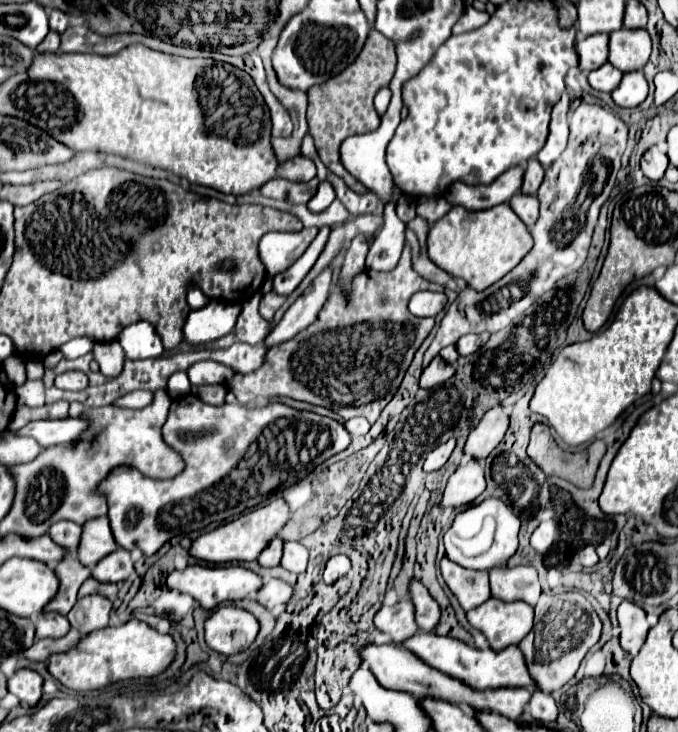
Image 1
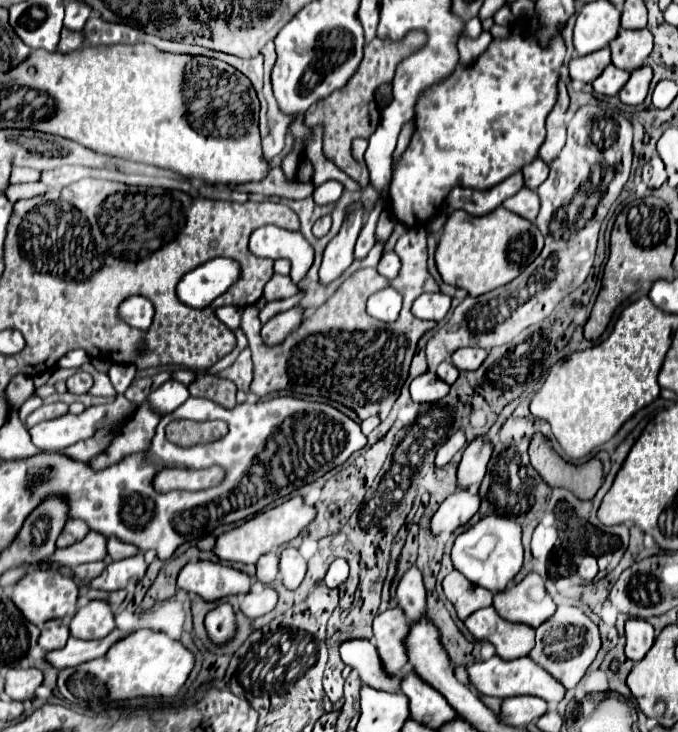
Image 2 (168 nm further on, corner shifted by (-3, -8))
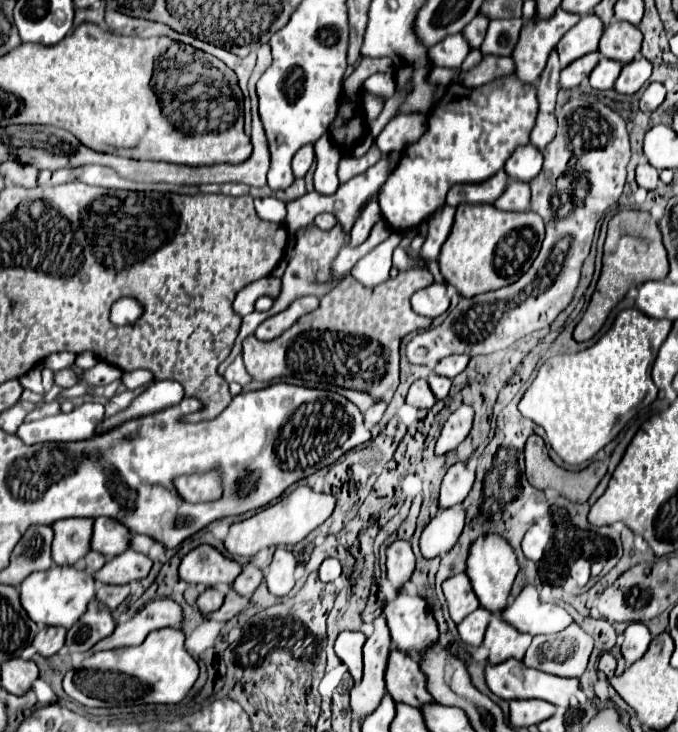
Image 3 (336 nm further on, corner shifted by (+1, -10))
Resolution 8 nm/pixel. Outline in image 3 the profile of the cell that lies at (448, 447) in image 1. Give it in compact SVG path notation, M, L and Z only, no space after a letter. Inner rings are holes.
M459 406L445 422L443 430L441 430L441 436L437 440L437 446L435 446L435 452L437 454L445 454L445 452L451 452L455 450L469 434L471 430L471 422L473 422L473 408L471 406Z

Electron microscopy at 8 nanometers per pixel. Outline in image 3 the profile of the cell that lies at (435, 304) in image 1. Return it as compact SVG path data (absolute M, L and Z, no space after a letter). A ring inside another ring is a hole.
M433 282L421 290L417 290L411 298L413 310L421 316L441 316L447 308L449 308L449 296L447 296L447 288L443 282Z

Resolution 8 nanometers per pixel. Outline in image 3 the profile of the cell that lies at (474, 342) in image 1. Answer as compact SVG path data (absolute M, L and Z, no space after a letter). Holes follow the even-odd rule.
M463 354L463 356L447 356L435 366L435 374L445 376L445 378L455 378L457 374L461 374L465 370L467 364L469 364L467 354Z

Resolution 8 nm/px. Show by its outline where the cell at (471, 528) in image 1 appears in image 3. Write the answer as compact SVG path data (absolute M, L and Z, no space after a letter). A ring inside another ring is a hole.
M485 534L485 536L477 538L471 544L469 558L467 558L467 574L469 574L471 582L473 582L473 590L475 590L475 594L479 598L481 608L489 610L491 614L499 614L499 612L505 610L513 580L517 576L517 570L519 570L519 566L517 566L515 552L507 544L505 538L501 538L497 534Z

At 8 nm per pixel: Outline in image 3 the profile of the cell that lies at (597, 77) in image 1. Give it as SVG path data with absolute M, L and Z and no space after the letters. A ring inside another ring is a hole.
M601 58L599 64L593 68L593 72L589 74L589 84L595 90L611 90L619 72L621 72L623 64L609 60L609 58Z

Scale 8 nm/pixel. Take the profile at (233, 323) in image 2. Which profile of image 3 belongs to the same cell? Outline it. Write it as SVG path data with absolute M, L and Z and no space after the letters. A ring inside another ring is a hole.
M261 278L261 280L251 282L251 284L245 286L243 290L239 290L236 295L235 302L233 302L235 312L241 314L241 316L253 312L253 310L255 310L255 300L257 300L259 296L263 296L263 294L273 294L275 288L277 288L277 286L271 282L271 278Z

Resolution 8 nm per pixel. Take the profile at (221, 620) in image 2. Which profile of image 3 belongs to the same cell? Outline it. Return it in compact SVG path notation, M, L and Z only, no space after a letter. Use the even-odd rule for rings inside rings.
M205 588L199 598L197 598L197 606L201 610L201 614L207 614L207 612L215 612L219 610L219 606L223 604L223 598L225 594L219 590L219 588Z

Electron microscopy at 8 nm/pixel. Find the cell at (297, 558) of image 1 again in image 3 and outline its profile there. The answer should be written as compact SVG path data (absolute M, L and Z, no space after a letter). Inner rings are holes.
M285 548L275 550L273 562L269 564L267 574L265 574L267 588L273 596L285 596L295 586L295 576L293 576L295 564L297 562L289 550L285 550Z

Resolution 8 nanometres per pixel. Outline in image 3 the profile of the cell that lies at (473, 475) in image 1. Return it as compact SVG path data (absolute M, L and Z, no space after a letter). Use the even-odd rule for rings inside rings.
M455 506L451 510L441 510L423 530L419 548L423 558L437 558L447 554L461 536L465 524L465 510Z

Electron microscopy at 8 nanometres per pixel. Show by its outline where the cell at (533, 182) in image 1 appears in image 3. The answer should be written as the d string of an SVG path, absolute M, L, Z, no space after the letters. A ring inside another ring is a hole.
M525 144L517 146L511 158L505 162L505 172L509 180L529 182L539 174L541 166L543 166L543 154L533 144Z

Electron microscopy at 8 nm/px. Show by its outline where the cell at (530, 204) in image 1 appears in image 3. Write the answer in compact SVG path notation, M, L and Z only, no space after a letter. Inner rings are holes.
M509 182L507 188L505 188L505 192L497 198L495 206L499 210L521 212L521 210L529 208L529 198L531 198L529 184L525 184L525 182Z

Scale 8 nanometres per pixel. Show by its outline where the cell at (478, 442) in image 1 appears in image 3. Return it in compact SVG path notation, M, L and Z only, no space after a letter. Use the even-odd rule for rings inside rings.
M459 462L455 466L451 466L441 482L441 494L439 494L439 510L445 508L453 508L457 504L461 504L475 480L475 472L467 472L465 464Z

